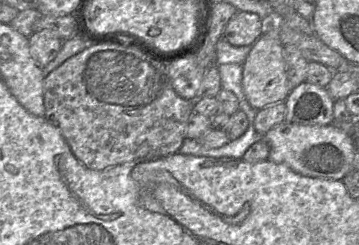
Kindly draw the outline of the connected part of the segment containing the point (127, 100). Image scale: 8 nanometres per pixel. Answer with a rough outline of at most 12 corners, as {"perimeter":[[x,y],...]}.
{"perimeter":[[136,48],[44,78],[44,117],[96,171],[177,153],[194,101]]}

